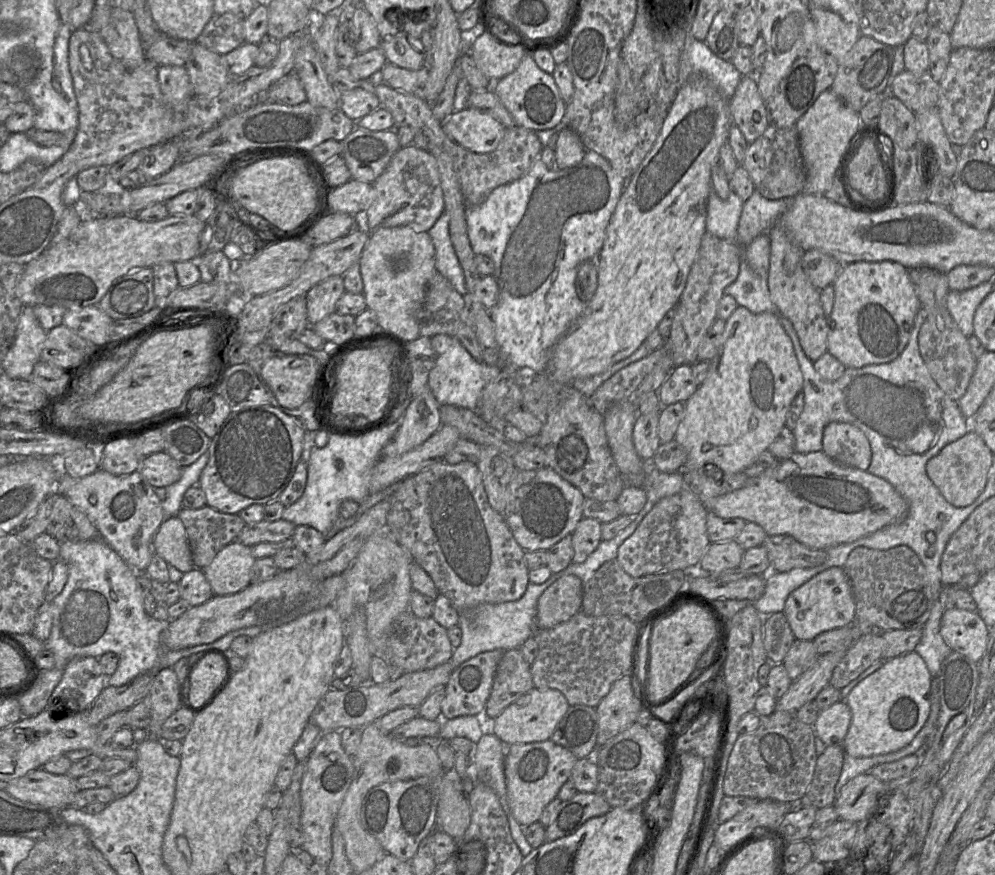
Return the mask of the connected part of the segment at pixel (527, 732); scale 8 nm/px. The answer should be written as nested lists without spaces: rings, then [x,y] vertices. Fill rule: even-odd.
[[[533,687],[508,705],[493,721],[492,732],[505,744],[526,744],[549,740],[569,708],[566,697],[556,689]]]

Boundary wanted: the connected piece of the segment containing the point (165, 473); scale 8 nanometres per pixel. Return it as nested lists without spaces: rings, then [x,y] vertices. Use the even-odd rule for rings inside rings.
[[[161,451],[141,459],[138,471],[152,487],[167,487],[179,480],[183,467],[167,452]]]

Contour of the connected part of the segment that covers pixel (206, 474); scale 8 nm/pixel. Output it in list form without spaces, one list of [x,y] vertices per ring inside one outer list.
[[[272,404],[231,411],[211,439],[208,448],[209,459],[198,483],[205,493],[207,506],[222,513],[238,514],[250,505],[266,505],[277,500],[291,480],[298,462],[305,458],[305,433],[306,429],[299,418],[286,414]]]

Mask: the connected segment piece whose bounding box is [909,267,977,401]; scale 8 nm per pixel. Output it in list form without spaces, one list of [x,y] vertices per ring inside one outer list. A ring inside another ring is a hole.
[[[916,267],[909,270],[909,277],[921,307],[927,312],[918,333],[920,355],[937,385],[952,400],[958,401],[967,390],[977,359],[971,352],[968,338],[959,330],[947,309],[950,290],[946,274],[929,267]]]

